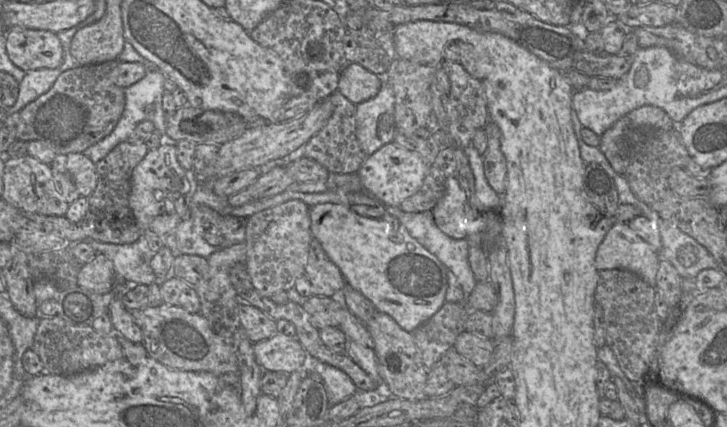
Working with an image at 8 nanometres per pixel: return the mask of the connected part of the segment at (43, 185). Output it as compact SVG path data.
M32 156L5 158L1 199L15 208L47 216L65 216L69 203L56 189L51 165Z

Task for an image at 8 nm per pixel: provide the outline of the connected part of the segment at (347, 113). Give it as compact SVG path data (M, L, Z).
M338 91L332 93L327 100L330 100L333 104L333 113L326 125L302 147L302 158L310 158L317 161L331 175L357 173L367 156L363 152L357 138L356 105Z

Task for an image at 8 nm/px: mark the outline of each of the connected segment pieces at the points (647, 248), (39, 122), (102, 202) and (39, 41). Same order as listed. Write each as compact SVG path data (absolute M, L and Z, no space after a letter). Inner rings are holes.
M616 223L597 248L595 265L598 271L625 269L654 287L659 268L659 252L634 233L628 223Z
M118 59L101 64L80 66L59 75L50 90L20 111L8 115L5 124L19 140L41 141L58 155L83 153L108 136L125 108L125 88L111 80Z
M127 140L116 145L103 159L95 163L98 177L97 185L93 193L87 197L88 211L78 223L86 232L88 240L112 244L130 244L143 235L129 205L129 195L132 173L149 150L145 143L136 144Z
M10 28L5 33L6 52L12 63L25 72L58 68L63 48L51 31Z

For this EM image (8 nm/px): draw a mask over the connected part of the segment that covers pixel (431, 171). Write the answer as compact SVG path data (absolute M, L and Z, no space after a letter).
M430 165L420 190L401 203L404 212L431 211L445 193L446 176L435 165Z

